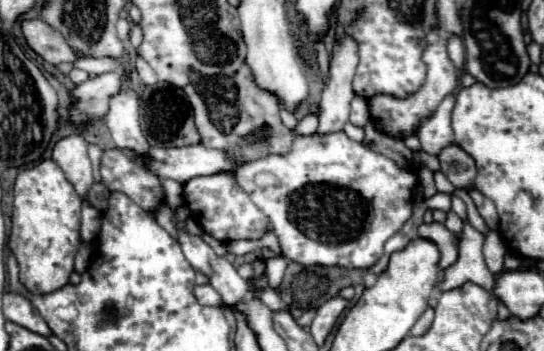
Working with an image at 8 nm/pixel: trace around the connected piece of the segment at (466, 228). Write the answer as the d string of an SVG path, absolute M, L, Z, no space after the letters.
M463 222L459 260L449 270L445 270L443 282L437 288L451 290L463 286L465 282L475 282L491 292L495 286L495 276L485 266L481 246L483 246L483 234L477 232L469 222Z

